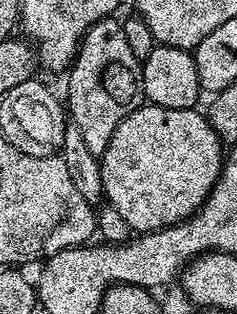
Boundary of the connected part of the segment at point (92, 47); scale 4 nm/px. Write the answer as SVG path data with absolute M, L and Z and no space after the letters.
M109 16L88 30L87 34L84 35L83 41L80 42L80 51L76 53L76 61L72 63L66 74L66 77L68 77L68 102L66 98L66 110L70 115L71 125L82 134L83 143L86 144L86 148L97 156L106 152L106 148L110 144L110 136L114 136L114 128L118 128L118 124L122 124L122 120L127 114L133 114L142 105L142 62L141 59L134 56L134 52L130 52L130 44L126 44L126 32L123 25L119 21L115 22L116 20L115 17Z

